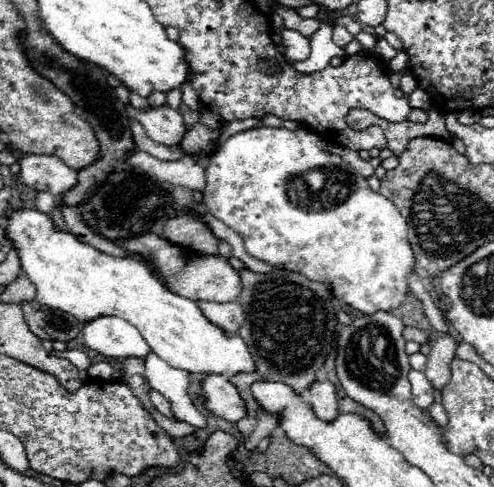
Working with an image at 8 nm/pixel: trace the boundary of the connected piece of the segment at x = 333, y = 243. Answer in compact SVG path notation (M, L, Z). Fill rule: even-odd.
M251 128L245 132L239 132L235 136L231 136L227 142L223 142L211 156L209 156L209 164L207 164L207 188L203 192L203 202L205 202L205 210L209 210L217 220L225 222L227 226L231 226L245 244L245 250L257 258L263 260L275 268L283 268L283 270L291 270L291 272L299 272L303 276L307 276L309 280L315 282L323 282L329 286L331 294L349 304L351 308L363 312L363 314L375 314L379 310L383 312L391 312L395 308L399 308L405 302L405 296L409 294L409 284L407 284L407 276L413 270L415 264L415 256L411 252L409 240L407 240L407 222L403 220L401 212L395 208L395 204L391 200L387 200L385 196L381 196L379 192L373 192L367 184L365 178L361 178L345 160L341 160L339 156L331 154L327 150L327 142L323 136L319 136L313 130L301 128L301 130L287 130L287 128Z

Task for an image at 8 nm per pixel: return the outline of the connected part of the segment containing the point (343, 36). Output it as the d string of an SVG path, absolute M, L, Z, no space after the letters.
M333 26L333 42L341 48L345 48L353 40L353 34L349 34L343 26Z

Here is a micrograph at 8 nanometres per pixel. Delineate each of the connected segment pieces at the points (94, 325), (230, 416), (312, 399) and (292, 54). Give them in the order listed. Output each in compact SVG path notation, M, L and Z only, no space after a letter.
M97 316L83 324L85 346L109 358L145 358L151 348L135 326L119 316Z
M205 374L201 380L203 390L203 406L229 422L237 422L247 416L245 402L241 400L237 388L229 382L229 374Z
M323 380L323 382L315 382L311 384L311 388L307 388L307 402L313 406L315 414L321 420L333 420L339 410L337 410L337 388L333 382Z
M285 28L285 30L283 30L281 52L283 52L289 60L293 60L293 62L297 62L297 60L307 60L307 56L311 54L309 40L307 40L303 34Z

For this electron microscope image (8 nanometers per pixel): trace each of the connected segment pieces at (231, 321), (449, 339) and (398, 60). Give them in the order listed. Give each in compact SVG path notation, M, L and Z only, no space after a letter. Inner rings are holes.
M199 300L197 304L199 304L201 312L207 316L207 320L211 320L211 324L223 328L223 332L227 332L227 336L233 336L245 320L243 308L241 308L239 302L219 304L219 302Z
M445 334L437 342L433 342L433 348L431 348L429 360L427 360L427 368L425 368L425 376L433 384L433 388L437 388L437 390L445 388L445 384L451 376L449 366L455 358L455 350L457 350L457 342L451 334Z
M401 50L395 58L391 58L391 60L387 62L387 66L389 66L391 72L405 72L405 70L409 68L409 56L407 56L407 52Z

